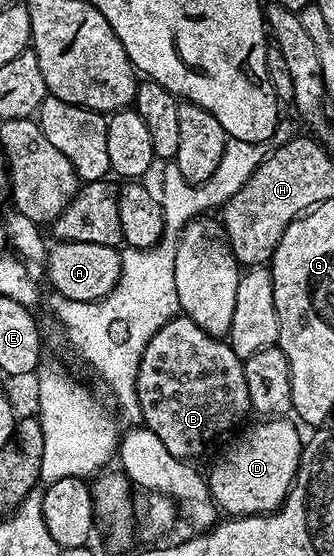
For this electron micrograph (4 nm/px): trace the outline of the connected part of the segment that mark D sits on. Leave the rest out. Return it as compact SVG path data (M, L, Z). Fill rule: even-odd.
M287 418L260 421L263 423L237 439L211 474L208 473L212 500L224 513L247 517L250 514L270 513L282 505L299 470L299 458L305 449L304 439L299 439L300 427L293 426L289 421Z

